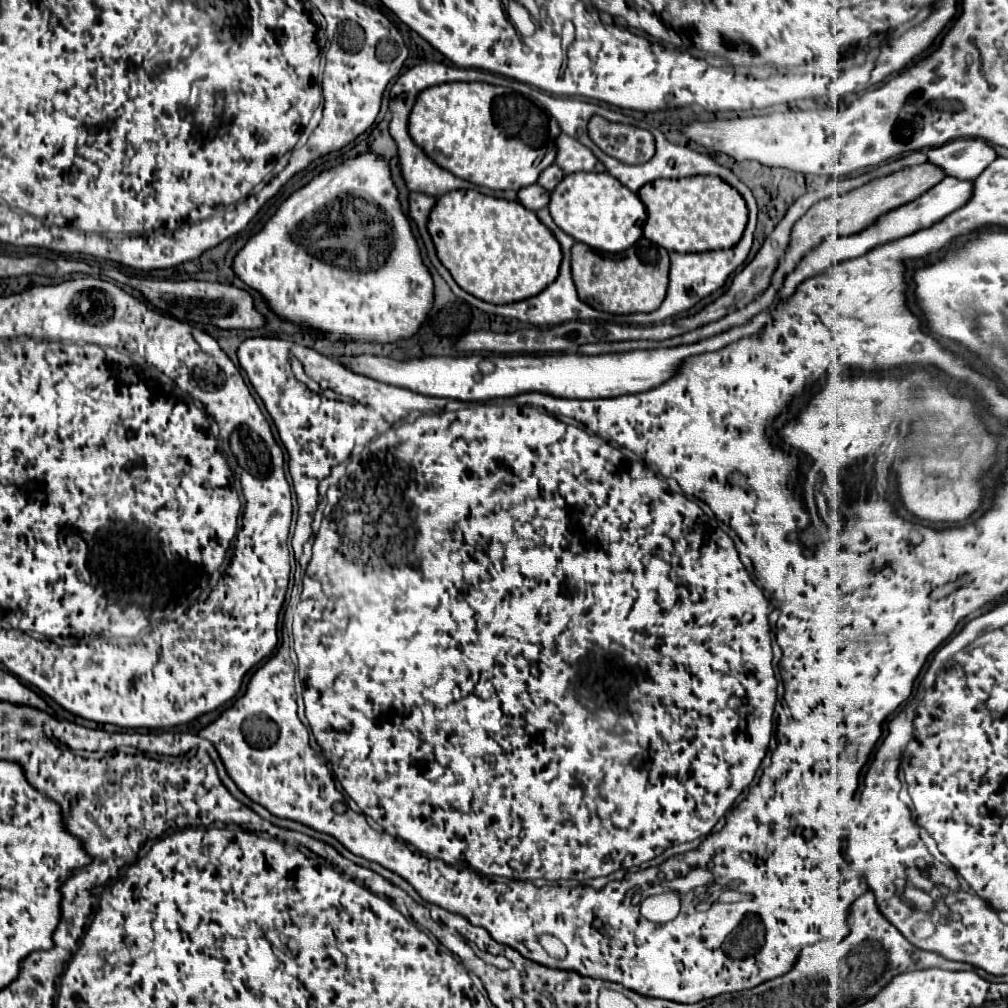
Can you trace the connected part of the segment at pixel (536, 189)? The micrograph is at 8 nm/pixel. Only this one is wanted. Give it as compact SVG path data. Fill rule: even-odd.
M532 184L532 186L526 186L518 192L518 202L522 206L526 206L528 210L540 210L540 208L546 208L548 206L548 198L550 198L550 192L546 192L540 184Z

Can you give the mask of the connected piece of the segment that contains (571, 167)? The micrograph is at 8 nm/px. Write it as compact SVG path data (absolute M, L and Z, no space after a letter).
M560 134L558 142L558 154L556 154L556 164L564 170L564 174L572 174L572 172L592 172L596 166L596 156L582 146L580 142L576 142L576 138Z

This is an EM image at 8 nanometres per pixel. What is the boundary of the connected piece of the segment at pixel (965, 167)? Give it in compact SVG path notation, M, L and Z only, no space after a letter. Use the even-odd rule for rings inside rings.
M978 138L952 140L926 152L928 162L942 168L946 176L960 180L976 180L978 174L996 158L994 148Z

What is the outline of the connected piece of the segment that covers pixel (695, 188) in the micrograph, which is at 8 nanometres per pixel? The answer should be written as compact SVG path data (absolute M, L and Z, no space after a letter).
M690 176L680 180L654 180L638 190L648 218L644 236L666 250L706 252L732 248L748 222L744 198L718 176Z

